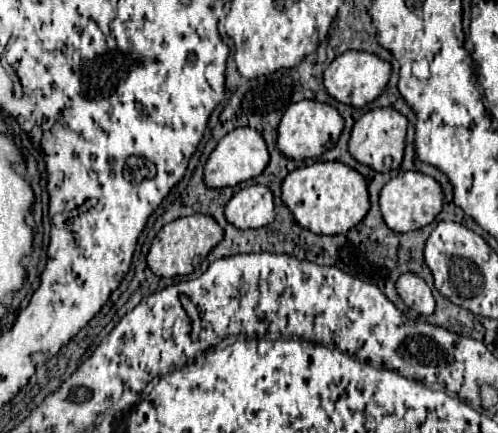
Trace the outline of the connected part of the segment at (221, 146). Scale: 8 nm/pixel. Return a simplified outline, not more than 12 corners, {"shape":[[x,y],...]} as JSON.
{"shape":[[248,127],[212,151],[206,185],[234,187],[270,161],[264,137]]}

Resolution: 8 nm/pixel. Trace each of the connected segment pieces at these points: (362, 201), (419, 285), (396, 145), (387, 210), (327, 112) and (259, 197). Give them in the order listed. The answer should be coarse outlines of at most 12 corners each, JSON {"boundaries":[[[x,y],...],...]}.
{"boundaries":[[[340,161],[294,169],[282,199],[302,227],[346,233],[368,181]],[[404,273],[396,283],[402,301],[422,315],[436,309],[420,275]],[[394,107],[356,121],[348,149],[378,173],[400,169],[408,119]],[[398,173],[380,193],[398,233],[422,229],[442,211],[440,183]],[[290,105],[278,127],[282,155],[304,161],[332,149],[344,129],[336,107]],[[266,185],[234,193],[226,219],[238,229],[274,221],[274,195]]]}

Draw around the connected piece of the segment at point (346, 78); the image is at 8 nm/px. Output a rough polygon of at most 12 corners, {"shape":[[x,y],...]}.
{"shape":[[348,51],[324,71],[336,101],[364,107],[384,91],[392,65]]}

